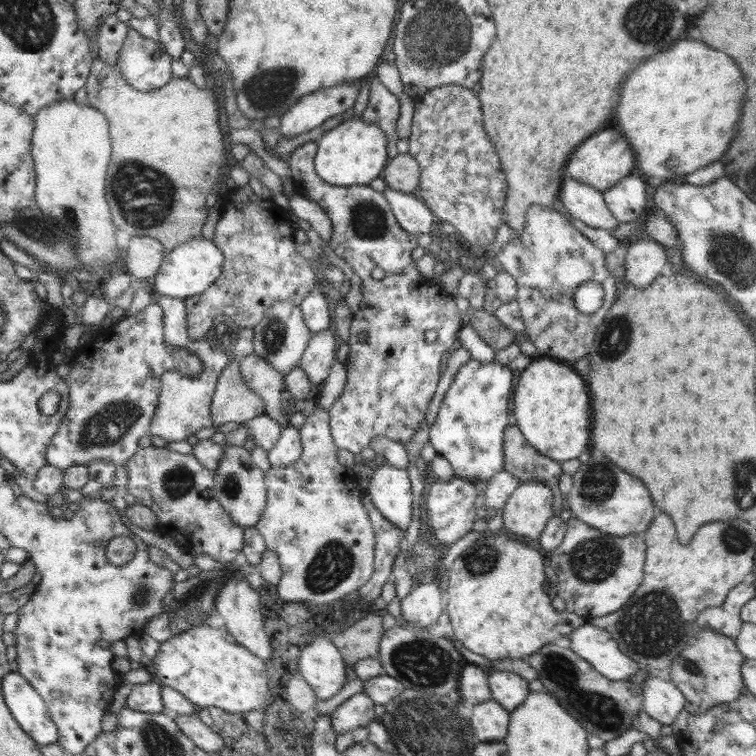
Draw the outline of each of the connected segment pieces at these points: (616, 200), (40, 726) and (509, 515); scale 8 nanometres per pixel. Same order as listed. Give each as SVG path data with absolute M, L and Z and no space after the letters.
M625 176L603 191L603 197L618 222L632 222L646 210L646 182L642 177Z
M6 673L2 679L3 699L16 723L39 746L48 746L58 740L57 727L44 699L20 673Z
M542 481L520 482L503 507L504 526L502 532L530 543L538 542L546 523L550 518L553 518L553 504L556 499L552 489L544 485Z

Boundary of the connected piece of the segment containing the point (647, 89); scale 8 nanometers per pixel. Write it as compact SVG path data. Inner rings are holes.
M678 40L670 50L654 54L626 78L620 90L616 120L620 124L620 132L630 140L630 147L638 156L638 168L648 174L648 178L674 176L674 180L681 181L684 174L716 162L728 150L732 138L738 134L744 96L744 74L728 54L698 40Z

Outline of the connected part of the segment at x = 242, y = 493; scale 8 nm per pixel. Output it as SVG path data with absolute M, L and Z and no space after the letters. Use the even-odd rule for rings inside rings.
M224 446L224 450L219 468L214 470L214 496L216 496L218 503L225 509L225 512L234 523L240 525L243 529L254 527L260 521L261 515L265 510L267 500L265 474L253 464L249 446Z

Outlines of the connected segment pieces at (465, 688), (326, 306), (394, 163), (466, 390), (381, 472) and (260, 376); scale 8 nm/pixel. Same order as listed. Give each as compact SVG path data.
M468 663L462 676L459 675L458 691L462 693L462 699L467 700L472 706L492 699L487 679L488 671L487 668Z
M318 285L308 291L308 295L300 303L300 309L302 309L304 320L312 332L317 333L330 328L330 324L332 324L330 310L332 303L324 296Z
M398 153L389 159L380 177L386 186L400 192L411 193L418 186L420 173L418 162L410 154Z
M469 360L458 369L438 416L429 427L429 441L454 468L455 477L470 482L487 482L504 467L504 430L510 416L510 400L517 372L507 363Z
M380 466L369 483L365 493L375 508L387 519L389 524L406 531L412 520L414 496L406 471L391 466Z
M256 353L244 356L238 363L248 387L264 399L265 414L279 422L281 427L288 426L289 419L284 405L286 395L282 392L284 375Z

